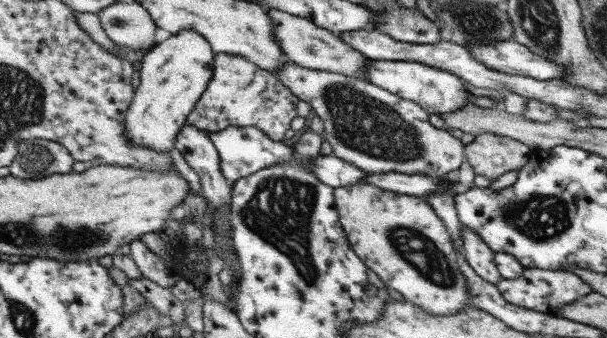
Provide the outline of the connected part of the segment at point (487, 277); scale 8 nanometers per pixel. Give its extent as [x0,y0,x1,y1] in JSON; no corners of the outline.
[461,224,501,285]

